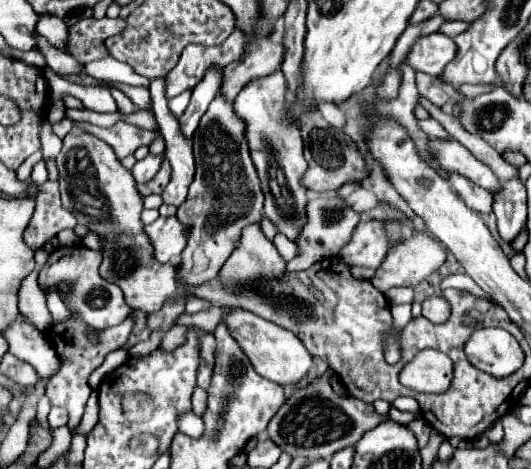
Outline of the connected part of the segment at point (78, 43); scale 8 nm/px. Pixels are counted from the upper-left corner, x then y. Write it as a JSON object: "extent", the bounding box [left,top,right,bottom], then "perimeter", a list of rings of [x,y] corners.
{"extent":[68,17,126,65],"perimeter":[[[94,17],[80,19],[68,27],[68,51],[74,55],[74,59],[82,59],[82,65],[88,61],[104,59],[110,54],[104,46],[104,39],[110,35],[122,33],[126,27],[124,19],[94,19]]]}

